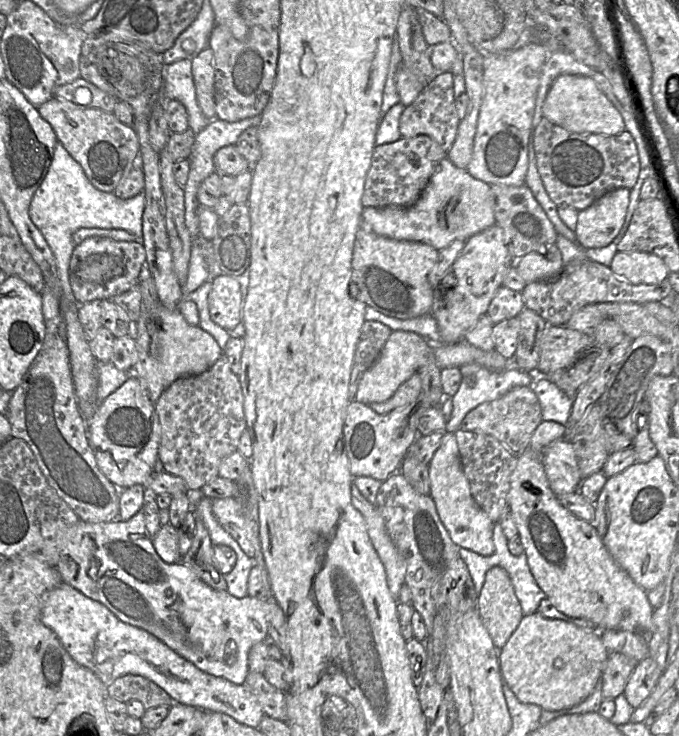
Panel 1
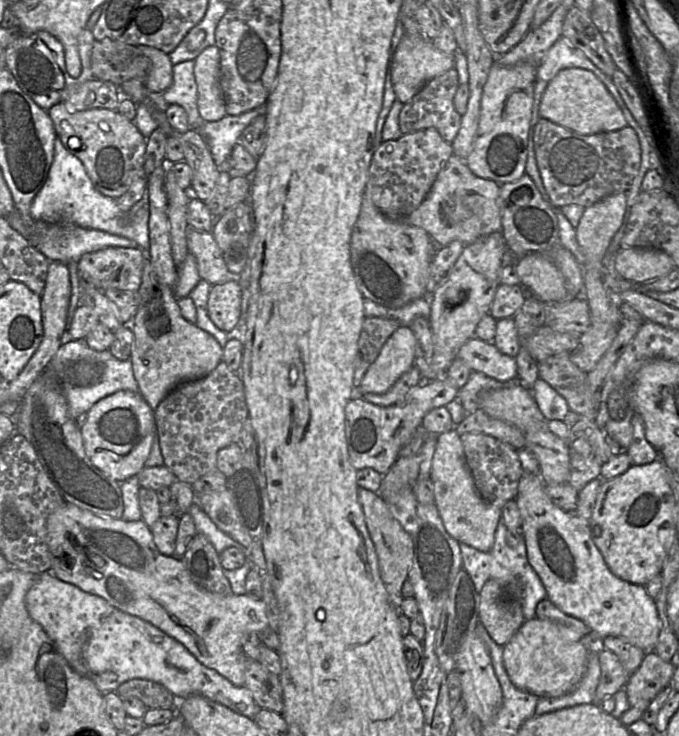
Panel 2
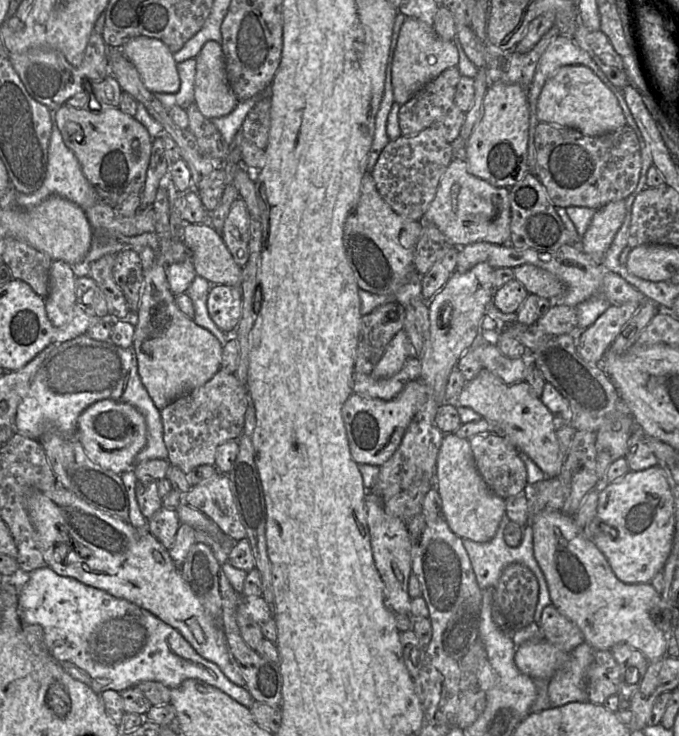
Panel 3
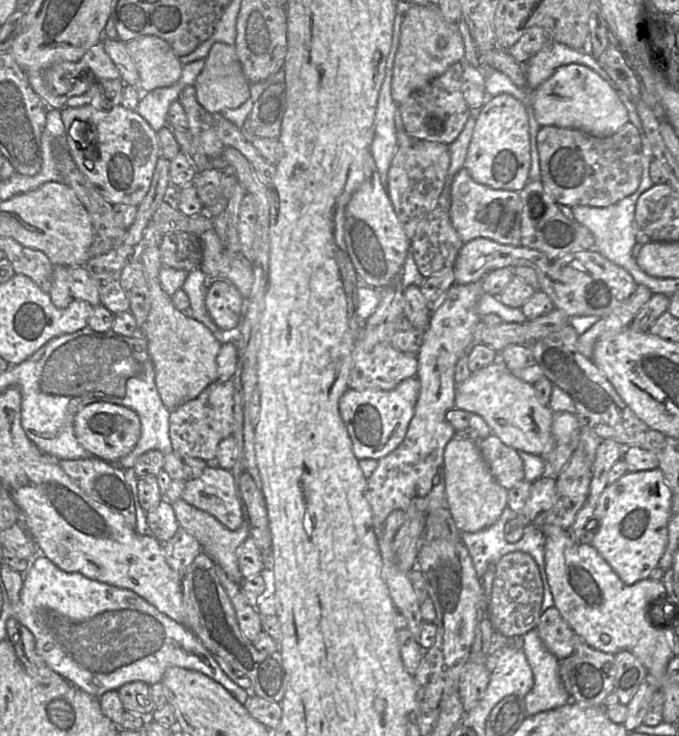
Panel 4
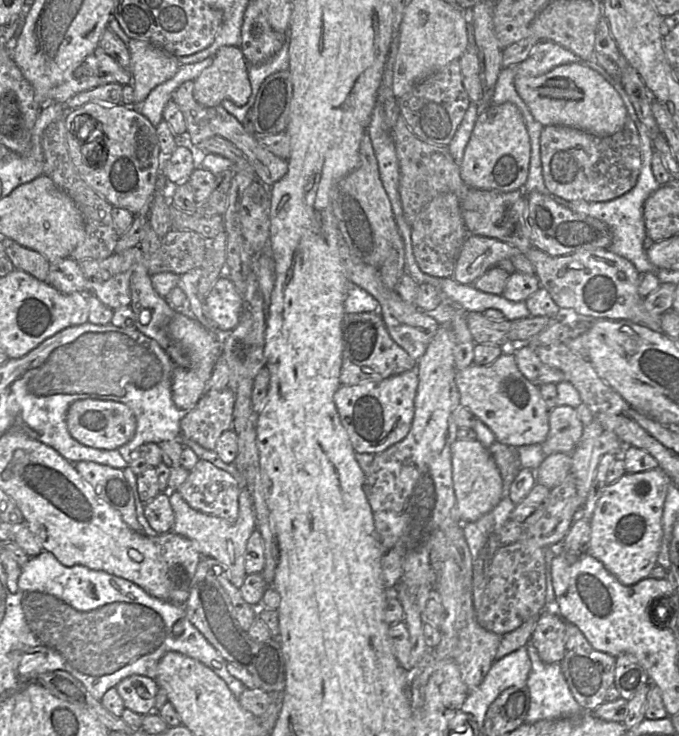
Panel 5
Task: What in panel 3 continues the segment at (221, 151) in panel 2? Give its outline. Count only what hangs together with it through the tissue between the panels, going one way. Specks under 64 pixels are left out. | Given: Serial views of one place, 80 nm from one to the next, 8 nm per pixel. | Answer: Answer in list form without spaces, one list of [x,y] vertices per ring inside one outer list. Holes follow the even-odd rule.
[[[266,89],[256,95],[254,99],[251,97],[247,100],[239,101],[234,110],[226,116],[210,119],[228,146],[234,141],[238,131],[242,128],[248,113],[265,96],[271,97],[271,89]]]

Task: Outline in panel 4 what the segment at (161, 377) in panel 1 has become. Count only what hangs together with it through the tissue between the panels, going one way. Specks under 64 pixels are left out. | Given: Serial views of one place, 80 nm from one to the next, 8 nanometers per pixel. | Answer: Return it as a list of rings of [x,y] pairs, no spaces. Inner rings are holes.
[[[159,247],[139,251],[150,293],[150,310],[143,325],[148,351],[155,368],[155,383],[160,397],[170,411],[196,398],[217,380],[217,356],[221,343],[201,322],[177,309],[159,281],[163,267]]]

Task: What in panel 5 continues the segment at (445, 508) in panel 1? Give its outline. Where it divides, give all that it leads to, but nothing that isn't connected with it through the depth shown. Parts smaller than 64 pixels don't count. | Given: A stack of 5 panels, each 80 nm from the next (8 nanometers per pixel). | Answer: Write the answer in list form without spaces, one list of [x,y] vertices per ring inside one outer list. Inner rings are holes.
[[[457,439],[451,445],[451,464],[459,520],[462,523],[473,522],[492,511],[503,497],[503,481],[488,449],[477,439]]]

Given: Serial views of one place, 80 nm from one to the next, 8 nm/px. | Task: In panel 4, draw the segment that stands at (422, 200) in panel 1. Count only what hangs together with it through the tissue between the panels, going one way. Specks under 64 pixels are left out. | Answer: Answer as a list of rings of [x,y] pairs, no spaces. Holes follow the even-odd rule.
[[[462,168],[451,180],[451,223],[465,244],[483,237],[500,244],[521,246],[521,209],[519,192],[493,189],[477,183]]]

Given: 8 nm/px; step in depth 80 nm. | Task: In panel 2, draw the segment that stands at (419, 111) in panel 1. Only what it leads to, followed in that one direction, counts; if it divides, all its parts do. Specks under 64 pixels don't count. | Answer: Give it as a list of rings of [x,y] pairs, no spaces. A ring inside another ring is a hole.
[[[455,68],[428,81],[412,100],[404,104],[399,115],[399,125],[402,133],[409,134],[419,130],[435,128],[441,137],[451,144],[459,131],[462,119],[454,106],[454,96],[458,87],[458,72]]]

